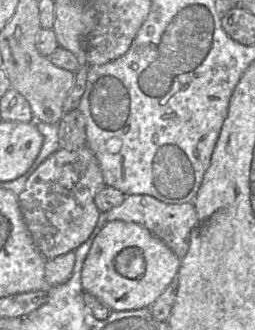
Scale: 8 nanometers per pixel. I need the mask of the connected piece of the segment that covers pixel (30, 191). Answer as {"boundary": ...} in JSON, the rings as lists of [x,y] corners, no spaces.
{"boundary":[[[87,146],[74,151],[58,149],[29,176],[24,190],[17,196],[18,202],[33,242],[46,260],[75,251],[89,238],[100,216],[94,197],[104,187],[105,182],[98,160]]]}

